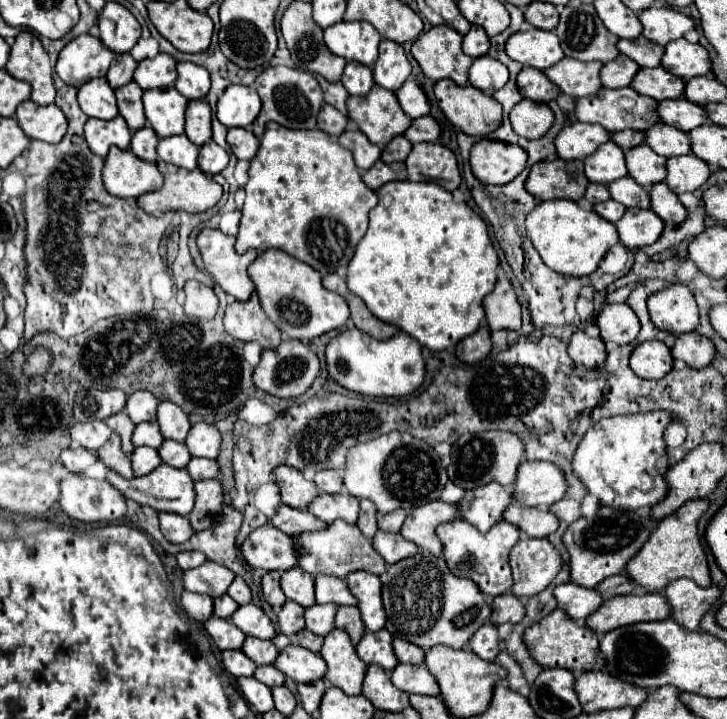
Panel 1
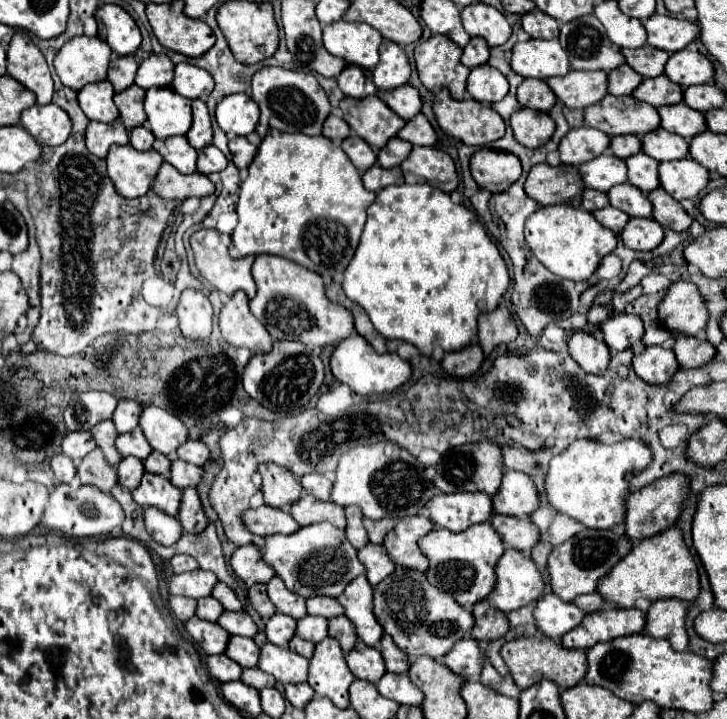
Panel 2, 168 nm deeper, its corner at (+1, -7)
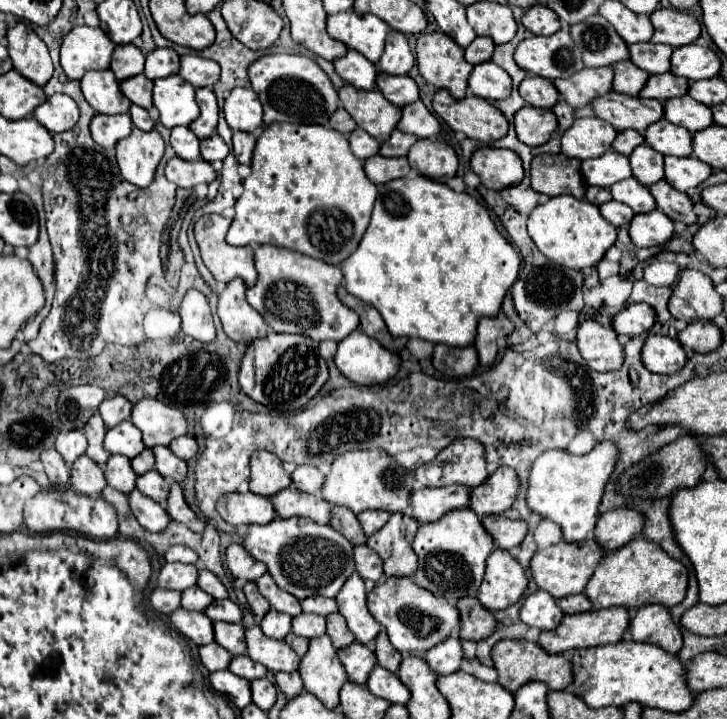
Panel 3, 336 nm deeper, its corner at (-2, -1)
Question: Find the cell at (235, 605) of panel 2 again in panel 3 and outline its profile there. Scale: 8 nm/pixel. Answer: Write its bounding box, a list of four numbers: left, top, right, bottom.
[198,570,228,600]

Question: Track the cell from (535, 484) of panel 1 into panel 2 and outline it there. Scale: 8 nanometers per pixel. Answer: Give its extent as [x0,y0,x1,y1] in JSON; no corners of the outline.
[491,470,539,516]

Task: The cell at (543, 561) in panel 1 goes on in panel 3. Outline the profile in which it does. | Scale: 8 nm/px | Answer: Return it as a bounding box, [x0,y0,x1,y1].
[478,548,526,610]

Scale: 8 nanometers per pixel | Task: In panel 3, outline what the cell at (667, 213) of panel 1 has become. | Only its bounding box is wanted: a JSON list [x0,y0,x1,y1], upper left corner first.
[650,180,696,224]

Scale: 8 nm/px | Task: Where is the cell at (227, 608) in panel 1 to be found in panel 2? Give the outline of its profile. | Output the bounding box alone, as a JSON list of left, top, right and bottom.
[195,596,223,622]

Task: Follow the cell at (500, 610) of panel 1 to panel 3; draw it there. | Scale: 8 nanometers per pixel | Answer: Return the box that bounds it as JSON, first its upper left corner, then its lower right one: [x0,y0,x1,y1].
[458,596,498,642]

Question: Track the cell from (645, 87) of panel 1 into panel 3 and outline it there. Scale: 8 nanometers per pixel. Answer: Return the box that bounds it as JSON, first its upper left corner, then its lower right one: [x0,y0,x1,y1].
[640,72,688,100]

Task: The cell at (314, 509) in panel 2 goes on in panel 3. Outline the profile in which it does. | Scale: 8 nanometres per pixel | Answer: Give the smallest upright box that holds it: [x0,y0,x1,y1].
[272,490,332,524]

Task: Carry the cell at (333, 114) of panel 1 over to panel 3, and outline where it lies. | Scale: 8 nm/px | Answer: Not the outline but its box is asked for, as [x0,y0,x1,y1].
[330,106,356,134]

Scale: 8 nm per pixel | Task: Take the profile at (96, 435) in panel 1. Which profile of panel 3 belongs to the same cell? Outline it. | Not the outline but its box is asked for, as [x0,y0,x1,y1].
[54,430,88,464]

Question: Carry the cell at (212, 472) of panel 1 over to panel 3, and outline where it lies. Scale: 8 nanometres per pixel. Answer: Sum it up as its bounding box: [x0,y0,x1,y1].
[154,446,188,482]

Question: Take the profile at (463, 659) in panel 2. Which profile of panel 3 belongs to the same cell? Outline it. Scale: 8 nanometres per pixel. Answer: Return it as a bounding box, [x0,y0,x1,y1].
[424,638,464,674]

